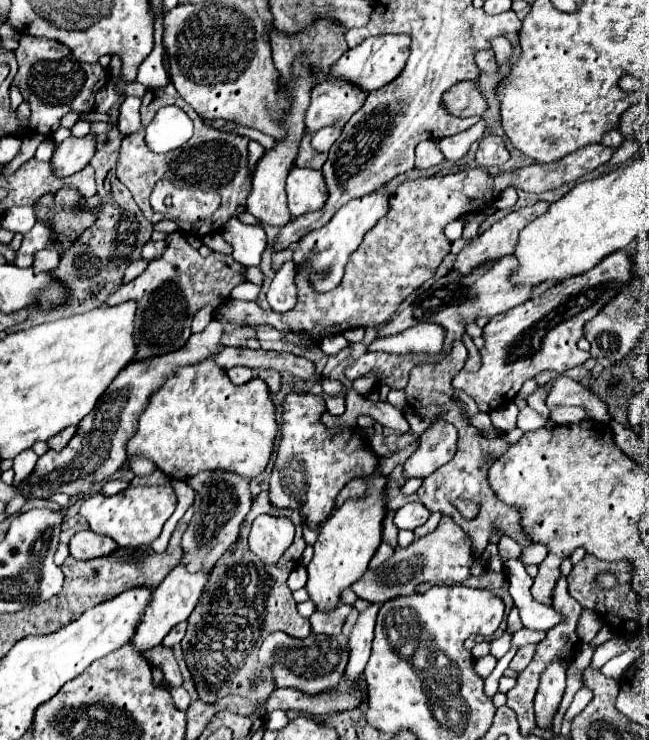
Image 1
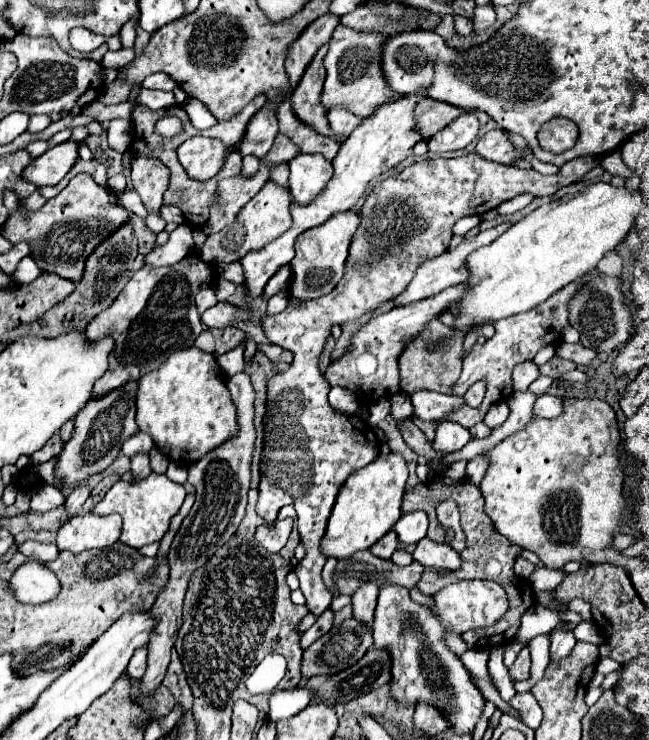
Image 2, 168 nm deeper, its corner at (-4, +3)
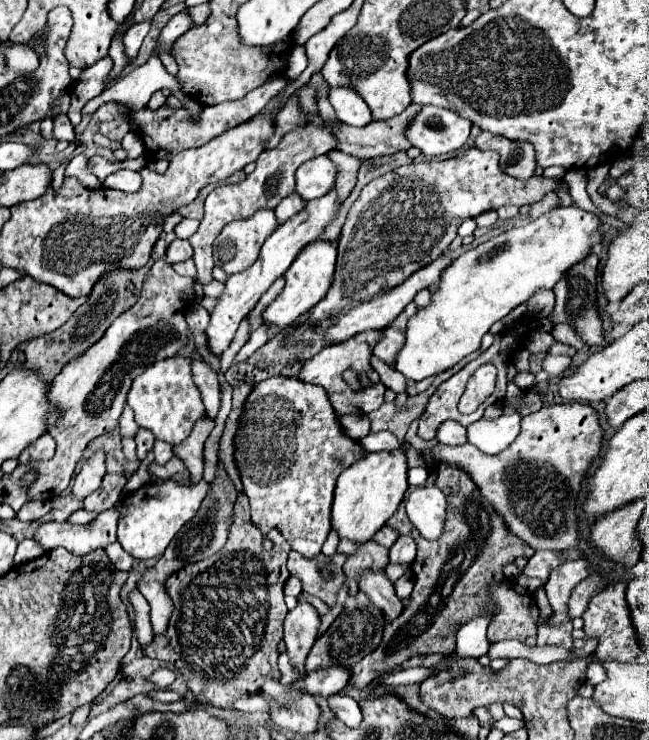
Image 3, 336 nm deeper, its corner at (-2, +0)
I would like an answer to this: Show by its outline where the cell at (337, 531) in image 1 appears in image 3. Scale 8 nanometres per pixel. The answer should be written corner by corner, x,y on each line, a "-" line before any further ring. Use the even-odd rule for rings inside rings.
404,449
368,453
364,459
344,469
338,477
332,503
332,529
338,533
338,537
354,543
366,543
372,539
372,535
384,527
386,519
394,515
404,491
408,489
406,471

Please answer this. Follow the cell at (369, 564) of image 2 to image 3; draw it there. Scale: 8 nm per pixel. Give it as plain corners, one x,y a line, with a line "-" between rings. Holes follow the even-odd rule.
290,551
288,555
288,571
290,575
302,581
302,589
308,595
316,595
324,599
330,607
336,601
338,591
344,585
344,563
348,555
336,553
332,557
318,555
312,561
302,557
298,551

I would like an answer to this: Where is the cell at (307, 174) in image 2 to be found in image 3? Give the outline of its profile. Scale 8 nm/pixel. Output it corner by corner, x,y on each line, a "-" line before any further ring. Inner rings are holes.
314,157
296,169
296,193
304,199
324,195
336,181
336,167
328,157

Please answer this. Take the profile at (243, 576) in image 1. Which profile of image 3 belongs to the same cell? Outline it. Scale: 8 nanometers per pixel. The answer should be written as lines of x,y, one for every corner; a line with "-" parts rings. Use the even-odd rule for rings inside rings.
240,489
234,509
232,531
222,551
204,561
184,567
166,581
166,587
174,601
174,615
170,617
170,627
166,635
162,635
162,639
154,639
144,651
148,657
172,663
180,671
184,683
190,687
192,695
198,701
208,701
210,705
220,709
236,711
232,707
232,701
258,695
268,675
274,681
280,681
278,641
282,639
282,627
284,627
282,623
288,613
288,607
284,603
284,583
290,577
286,569
286,557
290,553
290,545
276,528
268,533
268,537
274,543
272,553
266,553
262,549
260,543
264,534
250,521
248,497

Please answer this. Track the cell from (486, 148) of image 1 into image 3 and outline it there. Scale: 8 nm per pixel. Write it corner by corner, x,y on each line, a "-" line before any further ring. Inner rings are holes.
482,131
482,135
476,139
476,147
482,151
496,151
500,155
502,171
516,179
528,179
534,175
536,155
530,143
518,143

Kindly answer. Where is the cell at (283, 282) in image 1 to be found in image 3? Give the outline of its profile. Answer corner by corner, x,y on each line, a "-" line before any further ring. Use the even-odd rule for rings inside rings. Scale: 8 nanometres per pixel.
260,325
252,335
250,335
250,339
248,339
248,343
238,351
238,355
236,355
236,359
234,361
244,361
246,357
250,357
258,347
262,347
268,339
270,339
270,335
272,335
272,331
268,331
270,327
268,325

